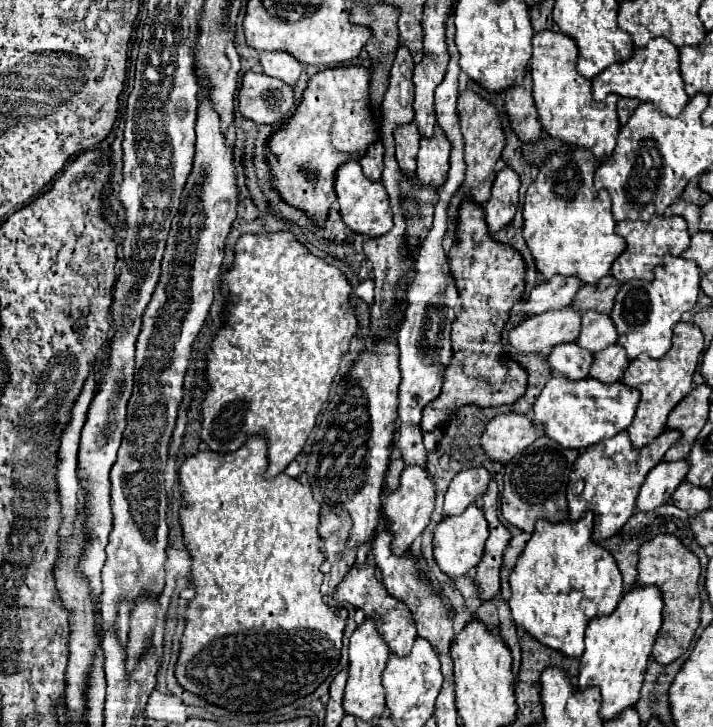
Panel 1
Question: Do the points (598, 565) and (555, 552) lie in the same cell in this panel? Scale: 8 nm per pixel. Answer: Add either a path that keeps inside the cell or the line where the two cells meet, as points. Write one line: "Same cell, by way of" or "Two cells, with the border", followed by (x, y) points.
Same cell, by way of (600, 566), (598, 579), (589, 572)

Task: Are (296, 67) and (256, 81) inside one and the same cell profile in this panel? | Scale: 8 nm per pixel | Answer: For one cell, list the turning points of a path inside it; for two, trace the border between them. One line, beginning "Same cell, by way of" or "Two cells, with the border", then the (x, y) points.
Two cells, with the border (260, 70), (267, 74), (267, 76), (279, 78), (279, 80), (283, 80), (285, 84), (288, 84), (289, 86), (293, 87)

